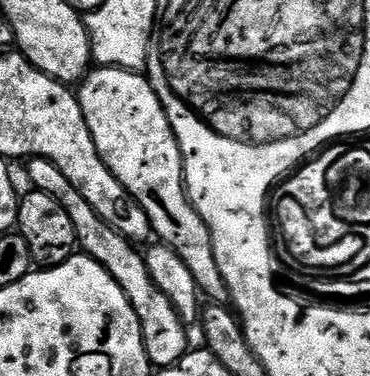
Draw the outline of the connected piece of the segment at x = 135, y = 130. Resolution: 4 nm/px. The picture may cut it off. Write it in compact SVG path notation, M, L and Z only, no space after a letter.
M98 66L87 71L82 77L76 88L76 95L80 102L80 110L84 114L84 122L88 122L88 130L92 130L92 142L96 142L100 158L104 158L104 166L112 170L112 174L124 186L126 194L146 211L153 235L161 243L174 248L176 254L180 254L184 266L188 266L188 270L192 270L192 278L196 278L199 293L207 301L229 305L230 291L224 282L224 274L220 274L220 266L216 266L216 254L212 250L208 226L204 226L204 218L196 214L192 202L186 197L186 181L182 175L182 151L168 122L168 114L149 79L141 71Z

